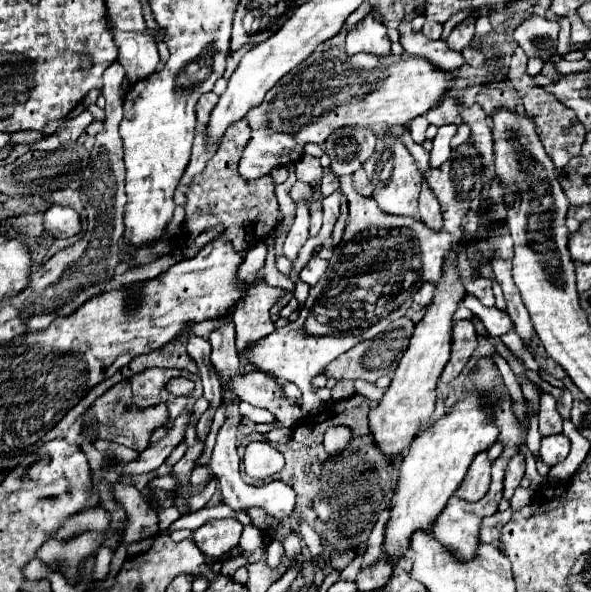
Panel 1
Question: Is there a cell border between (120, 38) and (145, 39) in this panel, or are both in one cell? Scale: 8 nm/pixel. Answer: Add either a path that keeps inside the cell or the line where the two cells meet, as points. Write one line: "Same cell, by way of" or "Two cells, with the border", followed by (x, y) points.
Same cell, by way of (121, 37)

